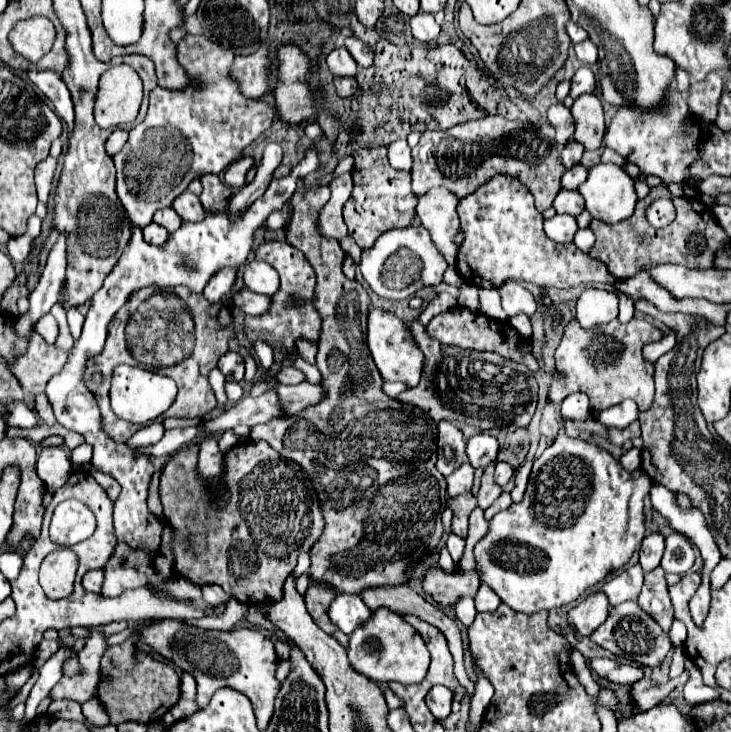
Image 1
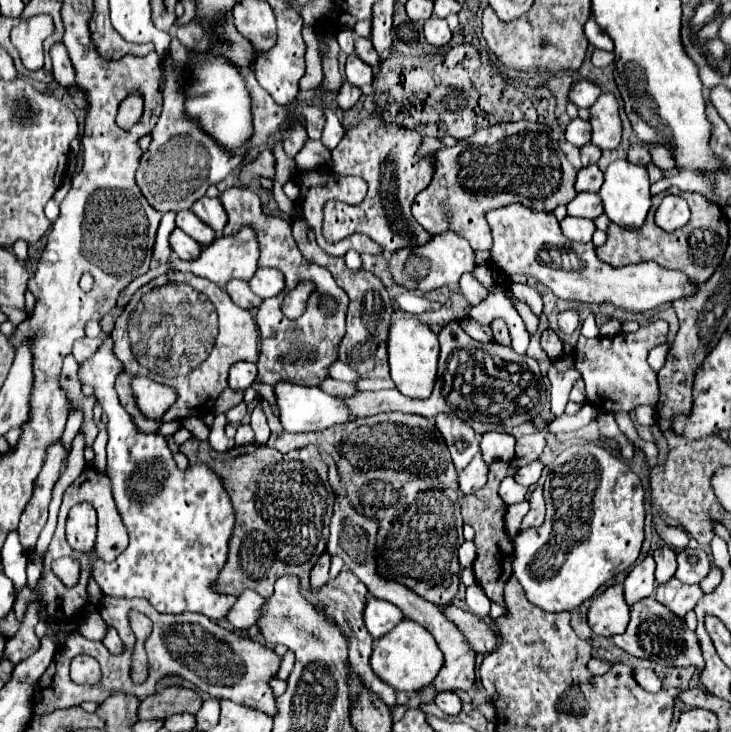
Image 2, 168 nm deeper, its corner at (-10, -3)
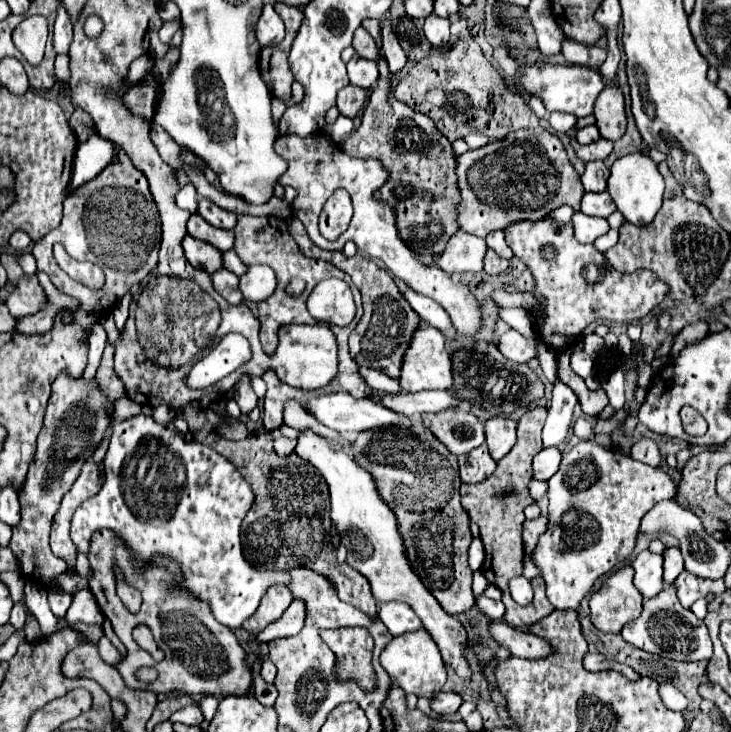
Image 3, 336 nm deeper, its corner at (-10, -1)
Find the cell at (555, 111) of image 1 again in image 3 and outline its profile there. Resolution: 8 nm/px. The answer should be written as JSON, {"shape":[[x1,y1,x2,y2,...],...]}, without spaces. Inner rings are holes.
{"shape":[[587,125,587,127,583,127,583,129,579,129,579,131,575,133,575,139,577,139,577,143,581,143,581,145,593,143,593,141,597,141,599,137,601,137,601,135,599,135,599,131,597,131,595,125]]}

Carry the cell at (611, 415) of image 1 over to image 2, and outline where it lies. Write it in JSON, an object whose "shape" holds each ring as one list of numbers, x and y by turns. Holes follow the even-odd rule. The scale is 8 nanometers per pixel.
{"shape":[[641,407,641,409,637,409,635,411,637,413,637,421,639,423,643,423,643,425,655,425,655,407]]}

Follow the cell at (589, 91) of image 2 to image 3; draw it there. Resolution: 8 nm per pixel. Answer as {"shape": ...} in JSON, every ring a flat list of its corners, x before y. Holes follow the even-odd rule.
{"shape":[[525,65,521,69,521,81,527,91,537,93,547,111,563,111,563,113,573,113,577,117,585,117,593,113,593,103,597,95,603,91,603,81,599,71,583,65]]}

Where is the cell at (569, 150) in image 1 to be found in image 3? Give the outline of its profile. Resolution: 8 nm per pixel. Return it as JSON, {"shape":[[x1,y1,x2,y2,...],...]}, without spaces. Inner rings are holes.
{"shape":[[575,139,571,141,577,155,583,159,583,161,597,161,597,159,605,159,611,149,613,149,613,143,611,141,605,141,605,139,599,139,595,143,589,143,589,145,579,145]]}

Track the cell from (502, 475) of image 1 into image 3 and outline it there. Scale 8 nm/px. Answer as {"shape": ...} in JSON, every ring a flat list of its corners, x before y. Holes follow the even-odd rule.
{"shape":[[557,447,543,449,533,459,533,479,549,481,551,475,555,475,555,471,559,469,559,463,561,463,561,453]]}

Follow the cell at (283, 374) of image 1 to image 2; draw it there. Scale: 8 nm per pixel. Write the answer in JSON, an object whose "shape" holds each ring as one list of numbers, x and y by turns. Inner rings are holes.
{"shape":[[323,379,323,385,319,385,325,393,329,395,337,395,341,399,353,397,357,393,357,387,353,383,343,383,343,381,335,381,335,379]]}

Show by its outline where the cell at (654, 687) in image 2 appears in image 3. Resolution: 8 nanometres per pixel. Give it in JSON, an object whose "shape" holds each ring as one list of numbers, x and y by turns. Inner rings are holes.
{"shape":[[659,683,659,697,663,699,663,703,667,707,671,707,673,711,683,711,687,707,687,699,681,695,681,691,677,691,671,683]]}

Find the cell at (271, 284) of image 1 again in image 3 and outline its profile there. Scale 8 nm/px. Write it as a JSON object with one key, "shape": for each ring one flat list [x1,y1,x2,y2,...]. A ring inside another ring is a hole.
{"shape":[[251,265,247,273,241,277,239,289,247,301,263,301,277,287,277,275,267,265]]}

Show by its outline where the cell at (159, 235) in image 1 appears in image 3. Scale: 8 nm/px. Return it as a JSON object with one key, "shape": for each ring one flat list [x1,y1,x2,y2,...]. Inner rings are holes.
{"shape":[[185,235,183,251,185,251,187,261,195,269,203,269,207,273,215,273,217,269,221,269,221,253,209,243,203,243,199,239,193,239,191,235]]}

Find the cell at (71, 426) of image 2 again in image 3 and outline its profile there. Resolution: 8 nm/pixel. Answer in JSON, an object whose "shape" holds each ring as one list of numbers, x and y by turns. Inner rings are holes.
{"shape":[[97,323,97,325,91,329,91,337,89,337,89,363,87,363,87,369,85,369,85,373,83,373,85,379,95,379,95,371,97,371,97,367,99,367,103,349,105,349,105,331,103,331,103,327]]}

